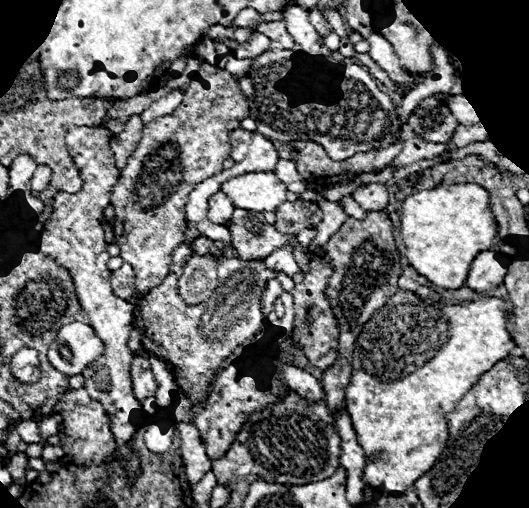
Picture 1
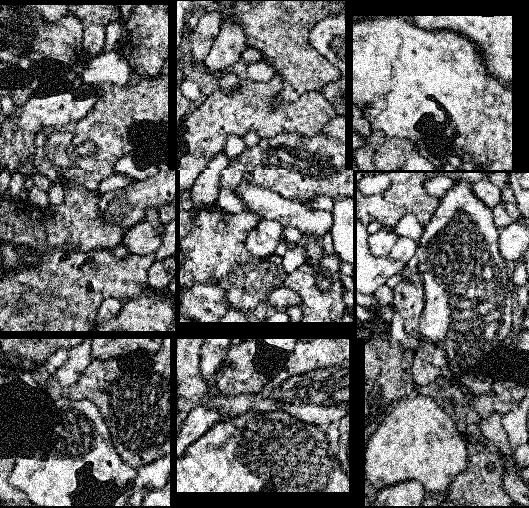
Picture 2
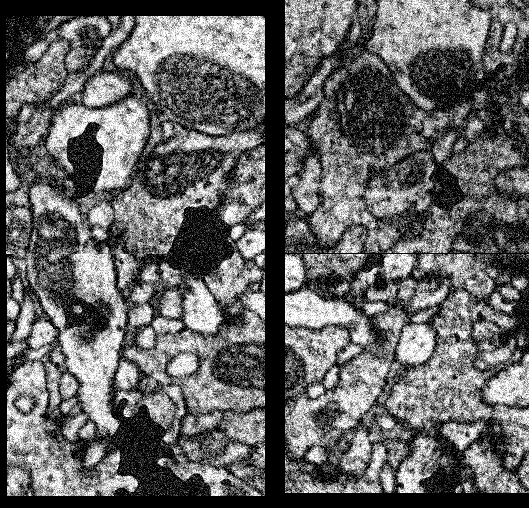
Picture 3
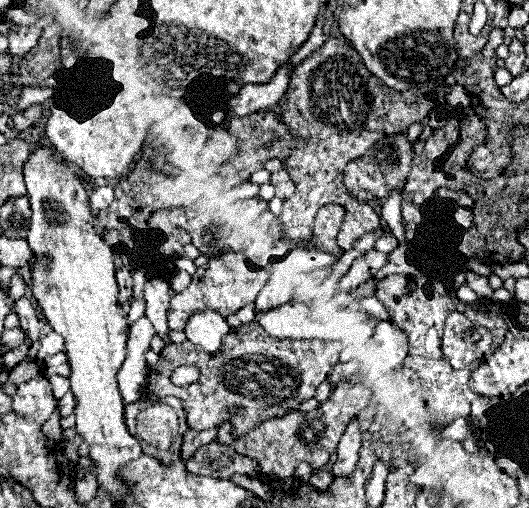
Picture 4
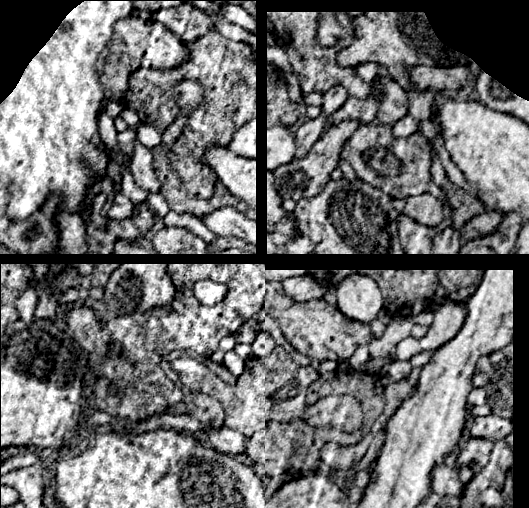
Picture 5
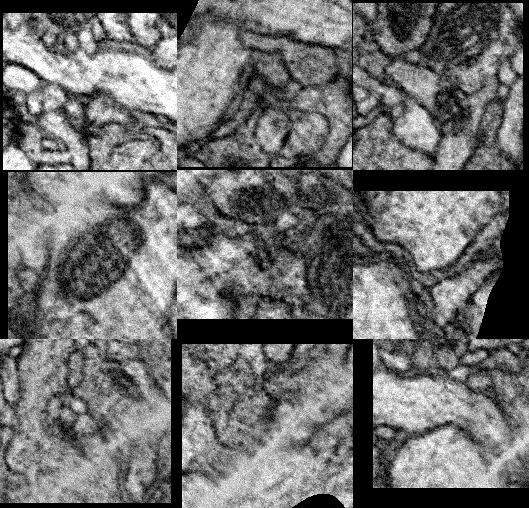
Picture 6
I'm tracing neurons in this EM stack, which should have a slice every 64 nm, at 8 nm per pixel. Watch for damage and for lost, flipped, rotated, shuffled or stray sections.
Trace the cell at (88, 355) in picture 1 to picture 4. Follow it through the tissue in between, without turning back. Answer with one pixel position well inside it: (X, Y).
(387, 350)

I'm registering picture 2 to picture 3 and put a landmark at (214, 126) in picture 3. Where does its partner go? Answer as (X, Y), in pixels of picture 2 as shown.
(282, 423)

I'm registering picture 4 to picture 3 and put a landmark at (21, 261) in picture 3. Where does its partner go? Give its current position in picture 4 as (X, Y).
(20, 276)

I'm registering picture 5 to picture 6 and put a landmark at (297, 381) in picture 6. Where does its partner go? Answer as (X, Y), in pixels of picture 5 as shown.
(175, 159)

